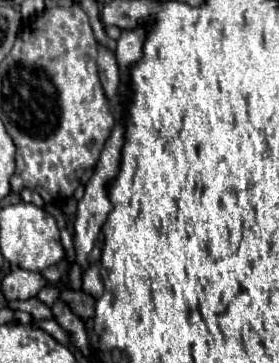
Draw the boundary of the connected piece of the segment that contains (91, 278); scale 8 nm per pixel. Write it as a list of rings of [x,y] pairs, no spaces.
[[[92,265],[88,271],[84,271],[82,291],[88,291],[88,295],[92,295],[94,299],[98,299],[104,293],[104,283],[102,283],[100,267],[98,265]]]

